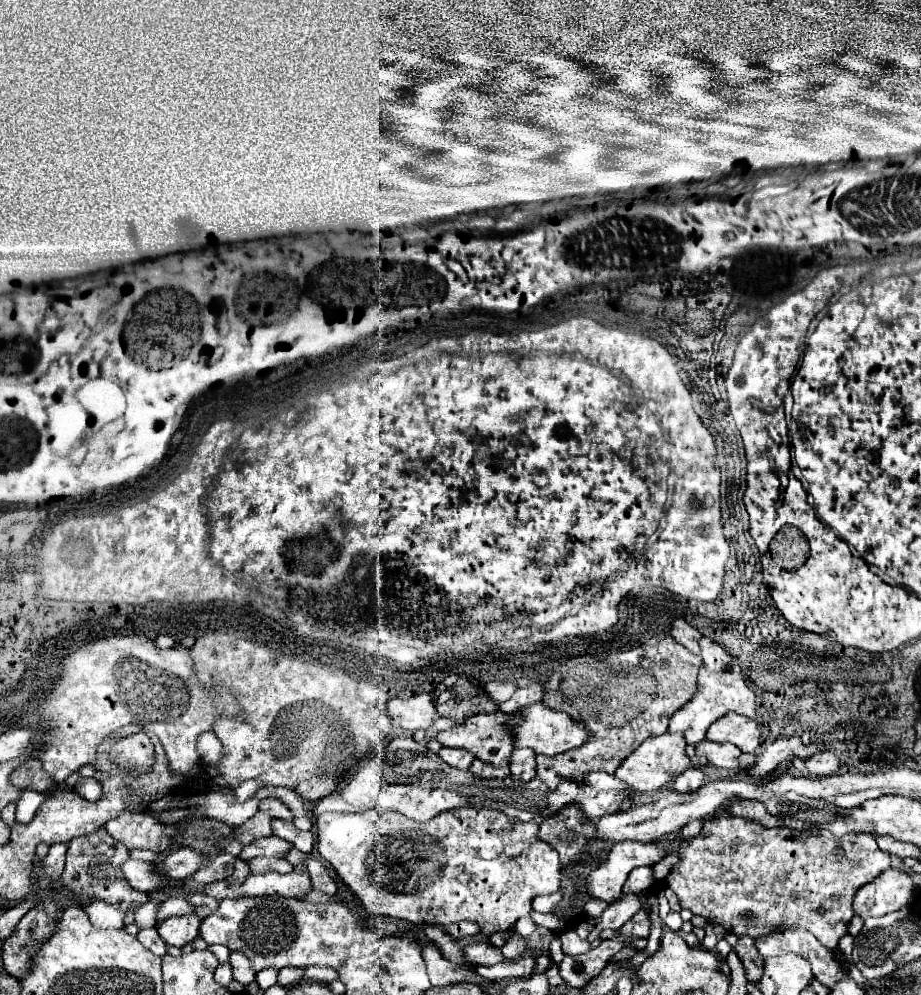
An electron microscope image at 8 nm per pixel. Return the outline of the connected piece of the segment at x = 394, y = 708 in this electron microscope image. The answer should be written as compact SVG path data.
M420 693L412 699L390 699L388 701L388 715L392 723L402 731L412 735L418 729L428 729L434 721L436 705L432 693Z

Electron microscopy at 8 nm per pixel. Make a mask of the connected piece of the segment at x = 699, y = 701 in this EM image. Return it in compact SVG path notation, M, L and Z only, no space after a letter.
M702 637L700 639L700 647L702 647L702 669L698 673L698 695L686 703L682 709L678 709L668 725L670 733L682 733L688 745L700 743L706 737L708 727L720 719L724 713L728 711L736 711L740 715L746 717L754 717L754 691L748 687L746 677L740 669L740 665L736 663L736 659L726 653L718 643L714 643L710 637Z

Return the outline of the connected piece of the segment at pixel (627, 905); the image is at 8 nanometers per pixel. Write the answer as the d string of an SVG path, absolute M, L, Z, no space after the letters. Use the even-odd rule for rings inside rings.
M632 893L620 897L616 903L608 905L606 911L602 913L600 921L596 923L596 927L592 929L592 933L588 936L588 942L592 943L596 940L596 937L598 937L604 929L620 929L634 913L640 911L640 907L642 907L640 897L638 897L638 895L632 895Z

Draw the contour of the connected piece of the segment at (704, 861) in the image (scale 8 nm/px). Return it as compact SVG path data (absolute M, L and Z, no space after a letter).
M716 817L702 823L702 831L678 847L680 867L674 867L666 881L676 893L682 909L704 917L712 925L724 927L734 935L760 937L776 925L796 925L808 929L822 945L836 949L840 939L848 935L848 923L854 917L852 899L856 891L870 883L880 871L888 869L892 855L880 851L872 835L834 837L830 831L820 831L818 837L804 843L794 841L792 831L780 827L768 828L742 817Z

